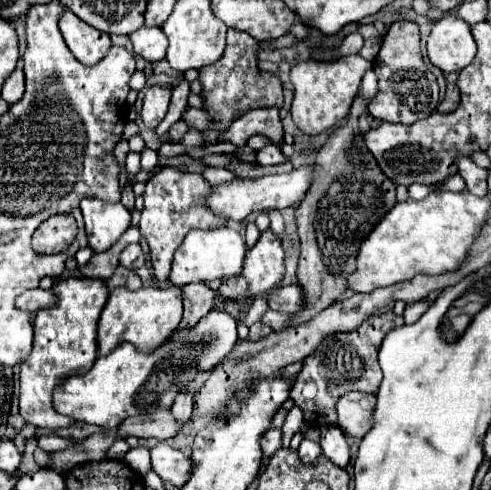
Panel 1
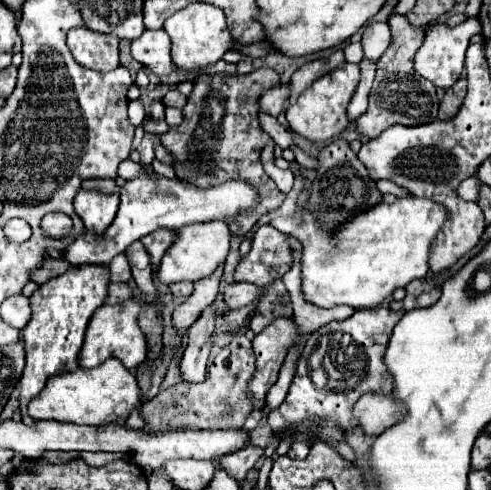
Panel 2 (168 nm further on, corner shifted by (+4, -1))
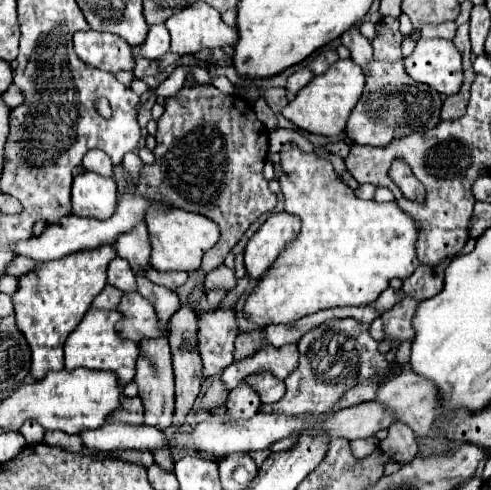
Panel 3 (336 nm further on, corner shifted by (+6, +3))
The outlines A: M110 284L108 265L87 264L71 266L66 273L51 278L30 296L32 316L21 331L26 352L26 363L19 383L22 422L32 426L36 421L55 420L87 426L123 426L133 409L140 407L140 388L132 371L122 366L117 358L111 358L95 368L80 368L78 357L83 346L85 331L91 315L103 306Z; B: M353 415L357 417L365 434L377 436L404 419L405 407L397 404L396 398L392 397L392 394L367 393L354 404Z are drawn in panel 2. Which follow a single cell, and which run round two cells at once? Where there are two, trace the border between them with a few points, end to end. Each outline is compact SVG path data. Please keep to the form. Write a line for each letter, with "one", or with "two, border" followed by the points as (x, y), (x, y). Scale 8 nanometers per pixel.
A: two, border (79, 368), (52, 375), (37, 395), (28, 402), (26, 406), (27, 413), (36, 420)
B: one

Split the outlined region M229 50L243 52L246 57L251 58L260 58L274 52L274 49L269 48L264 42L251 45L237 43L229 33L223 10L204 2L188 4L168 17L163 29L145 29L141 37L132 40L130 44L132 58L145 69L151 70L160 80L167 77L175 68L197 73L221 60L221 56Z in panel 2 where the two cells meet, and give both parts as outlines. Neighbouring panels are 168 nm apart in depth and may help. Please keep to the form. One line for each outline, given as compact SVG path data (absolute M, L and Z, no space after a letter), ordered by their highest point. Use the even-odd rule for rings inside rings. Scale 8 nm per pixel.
M192 2L187 7L172 14L164 22L163 30L167 32L171 39L171 59L174 67L181 71L197 73L199 70L221 60L221 56L229 50L243 52L246 57L250 56L251 58L260 58L266 56L269 52L274 52L274 49L269 48L264 42L251 45L237 43L229 33L223 10L204 2Z
M145 29L141 37L130 44L132 58L160 80L175 70L171 48L171 39L163 29Z

